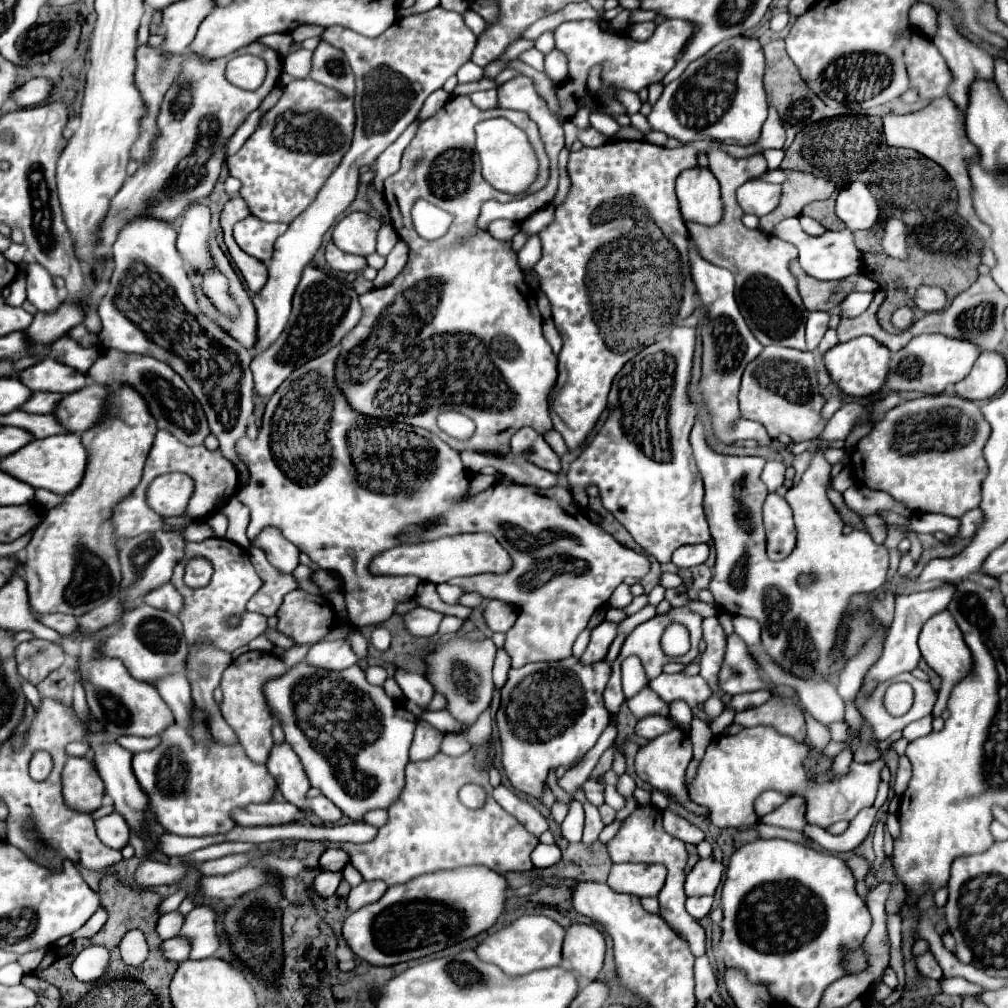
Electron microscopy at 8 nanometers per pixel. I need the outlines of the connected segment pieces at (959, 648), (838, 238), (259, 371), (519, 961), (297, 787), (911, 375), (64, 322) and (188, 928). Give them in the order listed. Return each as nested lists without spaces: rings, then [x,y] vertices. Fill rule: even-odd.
[[[941,611],[939,615],[933,615],[921,629],[921,635],[919,635],[919,649],[921,649],[921,655],[925,657],[927,665],[941,677],[941,687],[939,687],[939,699],[933,707],[933,717],[939,717],[941,711],[945,709],[945,703],[947,703],[947,697],[953,689],[953,685],[961,679],[965,679],[973,667],[975,667],[975,661],[973,661],[973,655],[967,647],[967,643],[963,641],[963,635],[955,623],[955,619],[949,615],[949,611]]]
[[[785,219],[781,221],[773,235],[775,237],[783,237],[783,227],[785,229],[795,229],[799,233],[799,237],[795,237],[795,241],[789,241],[789,243],[799,243],[795,245],[799,249],[799,263],[803,267],[803,271],[815,279],[821,279],[821,281],[833,281],[833,279],[845,279],[849,275],[855,275],[861,271],[861,253],[857,251],[857,247],[853,245],[853,233],[849,229],[843,229],[843,231],[825,231],[823,235],[819,237],[811,237],[807,235],[801,225],[799,225],[799,219]],[[825,239],[827,239],[827,245],[825,245]]]
[[[309,265],[297,285],[297,295],[293,297],[293,311],[285,331],[271,347],[267,347],[267,351],[263,351],[263,355],[255,355],[251,361],[255,395],[271,397],[297,367],[339,345],[343,335],[347,335],[347,331],[351,331],[359,319],[361,305],[357,301],[357,293],[343,281],[333,279],[321,269]]]
[[[525,915],[519,917],[517,921],[501,927],[499,931],[487,935],[477,947],[475,953],[479,959],[493,963],[505,971],[505,975],[527,975],[537,969],[547,969],[547,967],[557,967],[561,965],[561,943],[563,943],[565,929],[559,927],[553,919],[547,919],[543,915]]]
[[[287,743],[273,745],[267,769],[275,777],[285,801],[295,803],[295,807],[299,807],[301,811],[307,811],[307,791],[311,785],[301,767],[299,757]]]
[[[937,333],[919,335],[891,355],[891,369],[885,387],[893,391],[919,391],[925,395],[939,395],[947,385],[955,385],[959,379],[963,379],[979,355],[979,347],[975,347],[975,343],[967,343],[965,339],[951,339]]]
[[[63,303],[53,313],[37,313],[31,327],[27,329],[27,335],[31,335],[35,343],[51,343],[51,339],[63,335],[81,321],[83,321],[83,309],[79,305]]]
[[[195,907],[185,915],[179,937],[187,937],[191,943],[189,959],[211,957],[219,947],[219,939],[215,935],[215,911],[211,907]]]

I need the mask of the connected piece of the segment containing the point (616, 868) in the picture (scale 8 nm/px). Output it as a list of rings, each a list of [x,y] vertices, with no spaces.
[[[619,863],[611,867],[607,885],[617,893],[631,893],[637,897],[657,897],[663,889],[667,869],[665,865]]]

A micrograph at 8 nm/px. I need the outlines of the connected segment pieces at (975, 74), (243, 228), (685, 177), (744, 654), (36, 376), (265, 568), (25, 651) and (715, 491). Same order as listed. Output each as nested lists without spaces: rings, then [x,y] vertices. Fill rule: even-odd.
[[[939,13],[939,31],[937,37],[933,39],[935,47],[941,51],[941,55],[947,61],[947,67],[953,75],[953,83],[949,85],[949,97],[953,99],[953,103],[959,107],[959,111],[965,115],[967,107],[969,107],[969,95],[971,95],[971,85],[975,81],[993,81],[993,59],[981,51],[979,47],[975,47],[973,43],[969,43],[967,39],[963,39],[953,25],[953,19],[947,13]]]
[[[249,215],[247,219],[243,219],[235,225],[233,235],[235,235],[237,245],[245,253],[269,263],[269,259],[273,255],[273,243],[279,235],[285,233],[285,229],[287,229],[285,223],[267,223],[267,221],[261,221],[261,219]]]
[[[691,167],[677,177],[675,193],[685,221],[703,225],[719,223],[723,209],[719,197],[719,181],[707,167]]]
[[[735,633],[727,637],[727,653],[719,671],[719,685],[729,695],[769,689],[759,673],[759,665],[753,659],[749,647]]]
[[[43,359],[19,373],[19,381],[31,387],[33,393],[37,391],[51,391],[51,393],[73,393],[85,387],[89,381],[73,367],[67,367],[55,359]]]
[[[251,543],[247,547],[249,551],[249,559],[257,571],[257,575],[261,577],[263,585],[261,589],[251,597],[251,601],[247,603],[247,611],[255,611],[261,615],[277,615],[277,607],[283,603],[283,597],[293,591],[297,587],[293,575],[281,575],[273,565],[269,565],[263,549],[255,547],[255,543]]]
[[[31,639],[15,647],[15,659],[17,659],[19,675],[29,683],[37,685],[47,677],[47,673],[63,665],[65,653],[57,643]]]
[[[845,403],[817,437],[821,443],[809,467],[799,483],[787,491],[787,501],[795,515],[797,547],[783,561],[775,561],[775,569],[765,553],[765,529],[761,519],[761,505],[769,493],[759,477],[765,459],[713,453],[703,439],[701,423],[695,423],[689,439],[697,469],[703,477],[705,517],[717,551],[715,573],[709,583],[715,605],[729,615],[757,619],[761,623],[761,645],[765,653],[799,677],[819,677],[827,673],[827,667],[833,661],[829,655],[851,595],[879,589],[885,583],[889,569],[889,549],[873,543],[869,533],[845,535],[845,521],[825,493],[831,465],[823,451],[831,447],[829,443],[847,439],[861,415],[861,405]],[[801,575],[809,575],[813,581],[809,585],[799,585]],[[773,615],[777,617],[777,625],[773,625]]]

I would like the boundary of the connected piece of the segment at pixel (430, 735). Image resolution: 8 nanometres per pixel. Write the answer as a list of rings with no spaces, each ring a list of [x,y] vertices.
[[[419,719],[417,729],[415,729],[415,737],[411,743],[409,759],[421,761],[421,759],[433,757],[435,753],[439,753],[439,731],[433,725],[429,725],[425,719]]]

